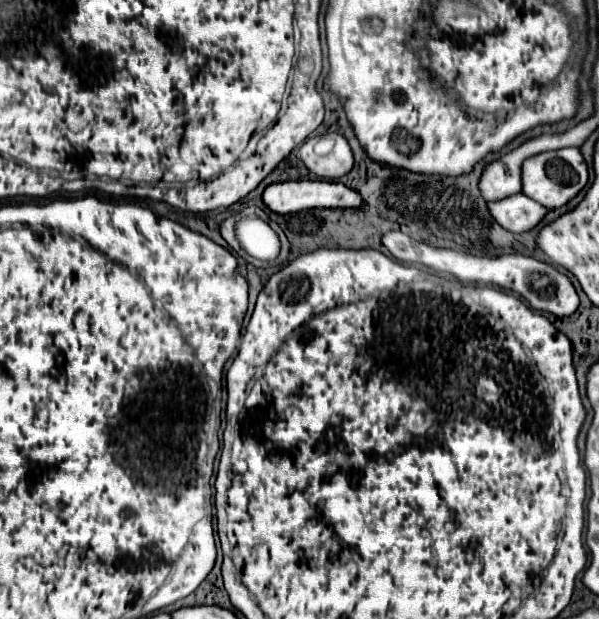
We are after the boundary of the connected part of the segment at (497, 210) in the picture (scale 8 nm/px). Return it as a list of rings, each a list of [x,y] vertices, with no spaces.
[[[524,193],[488,203],[490,215],[510,233],[526,233],[534,229],[548,213],[546,207],[526,197]]]

